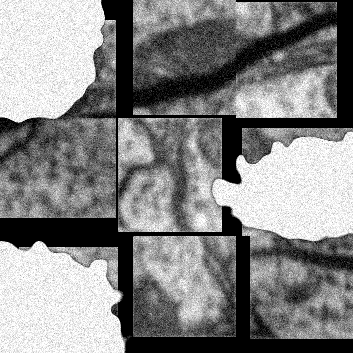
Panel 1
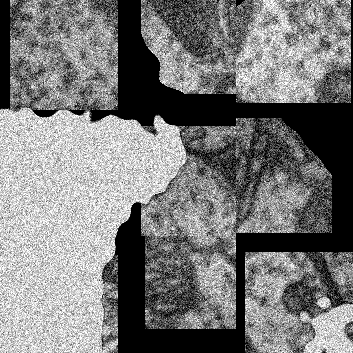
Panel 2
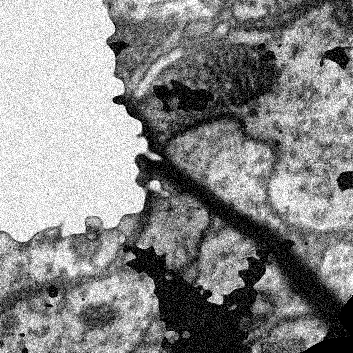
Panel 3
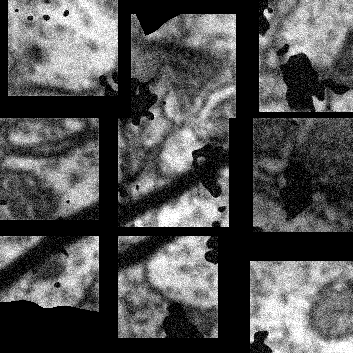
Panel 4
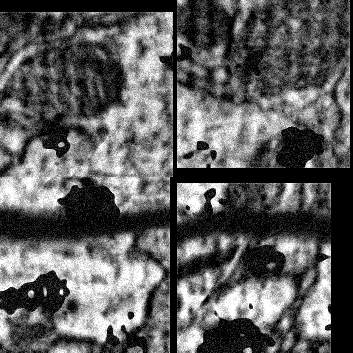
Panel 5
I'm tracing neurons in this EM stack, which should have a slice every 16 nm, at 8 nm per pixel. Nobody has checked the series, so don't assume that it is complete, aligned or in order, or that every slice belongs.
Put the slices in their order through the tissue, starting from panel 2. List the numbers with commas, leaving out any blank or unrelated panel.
2, 1, 5, 3, 4

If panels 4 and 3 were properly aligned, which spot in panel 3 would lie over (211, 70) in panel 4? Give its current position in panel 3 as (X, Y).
(155, 39)

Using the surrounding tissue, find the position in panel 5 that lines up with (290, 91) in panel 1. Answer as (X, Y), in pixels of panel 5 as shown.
(207, 117)

